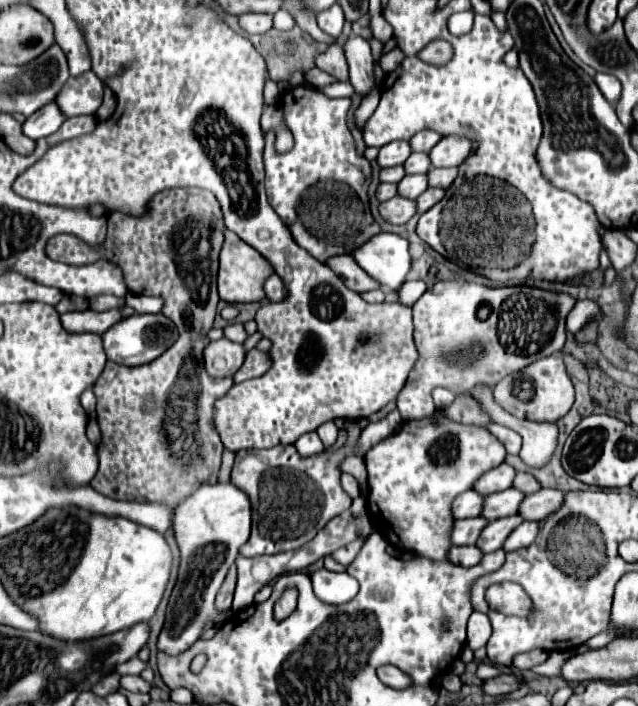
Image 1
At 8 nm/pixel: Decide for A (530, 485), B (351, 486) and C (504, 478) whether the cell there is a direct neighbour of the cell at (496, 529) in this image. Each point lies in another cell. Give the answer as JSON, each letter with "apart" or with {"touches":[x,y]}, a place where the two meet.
{"A":"apart","B":"apart","C":"apart"}

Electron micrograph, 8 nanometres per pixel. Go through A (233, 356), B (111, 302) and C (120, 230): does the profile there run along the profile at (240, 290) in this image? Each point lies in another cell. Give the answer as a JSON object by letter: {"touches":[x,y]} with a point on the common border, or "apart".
{"A":"apart","B":"apart","C":{"touches":[218,264]}}

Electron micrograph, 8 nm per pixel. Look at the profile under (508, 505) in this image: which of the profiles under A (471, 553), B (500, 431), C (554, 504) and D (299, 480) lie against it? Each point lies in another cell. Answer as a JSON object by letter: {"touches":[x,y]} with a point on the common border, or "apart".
{"A":"apart","B":"apart","C":{"touches":[520,503]},"D":"apart"}

